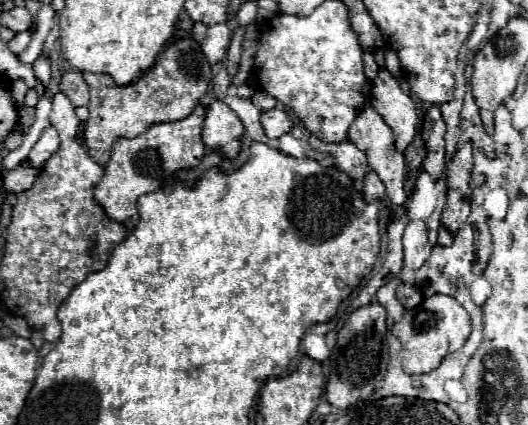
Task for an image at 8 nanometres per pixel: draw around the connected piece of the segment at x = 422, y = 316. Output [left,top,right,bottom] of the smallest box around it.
[392,294,470,374]

